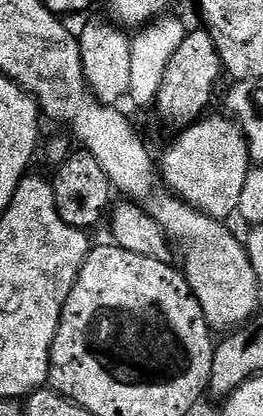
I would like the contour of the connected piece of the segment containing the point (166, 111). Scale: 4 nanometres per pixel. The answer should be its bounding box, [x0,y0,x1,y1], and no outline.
[156,28,224,127]

